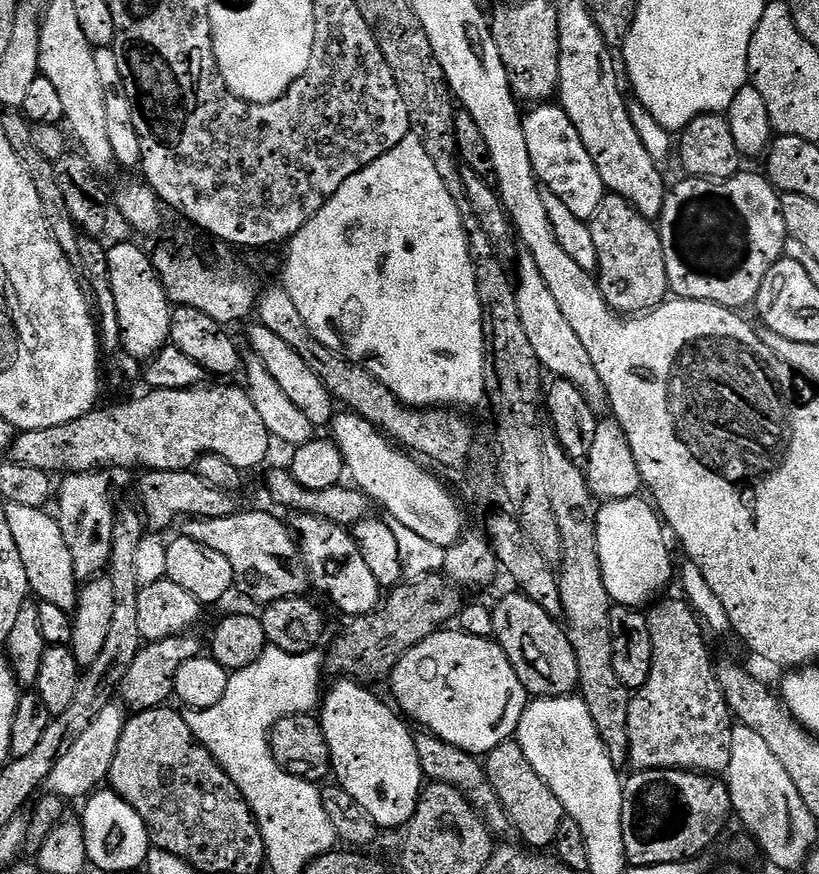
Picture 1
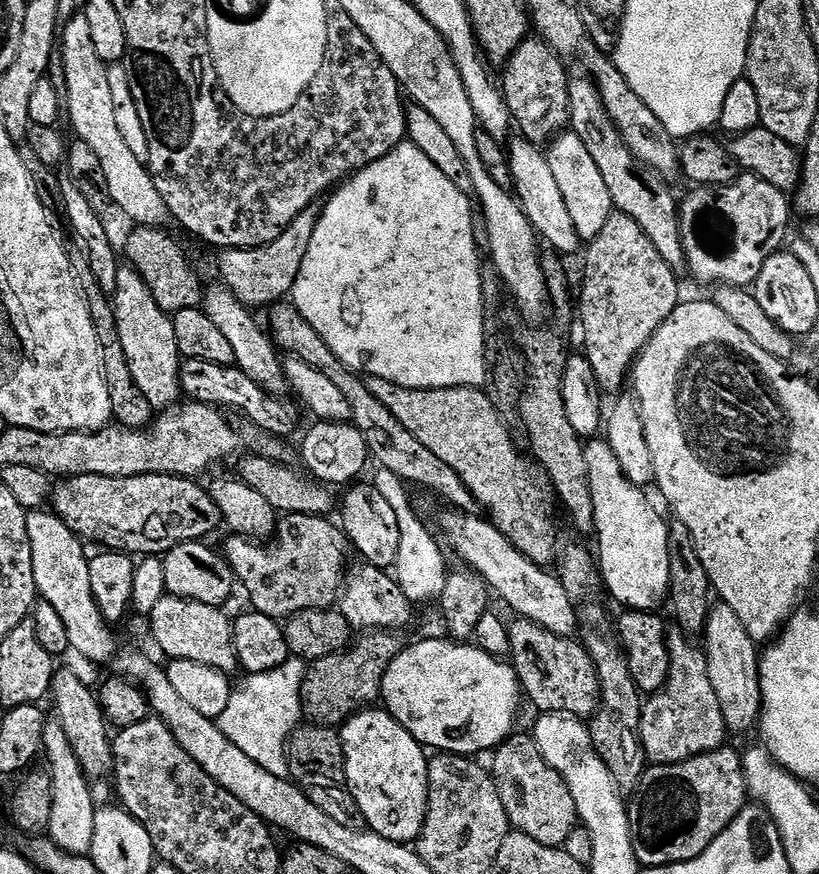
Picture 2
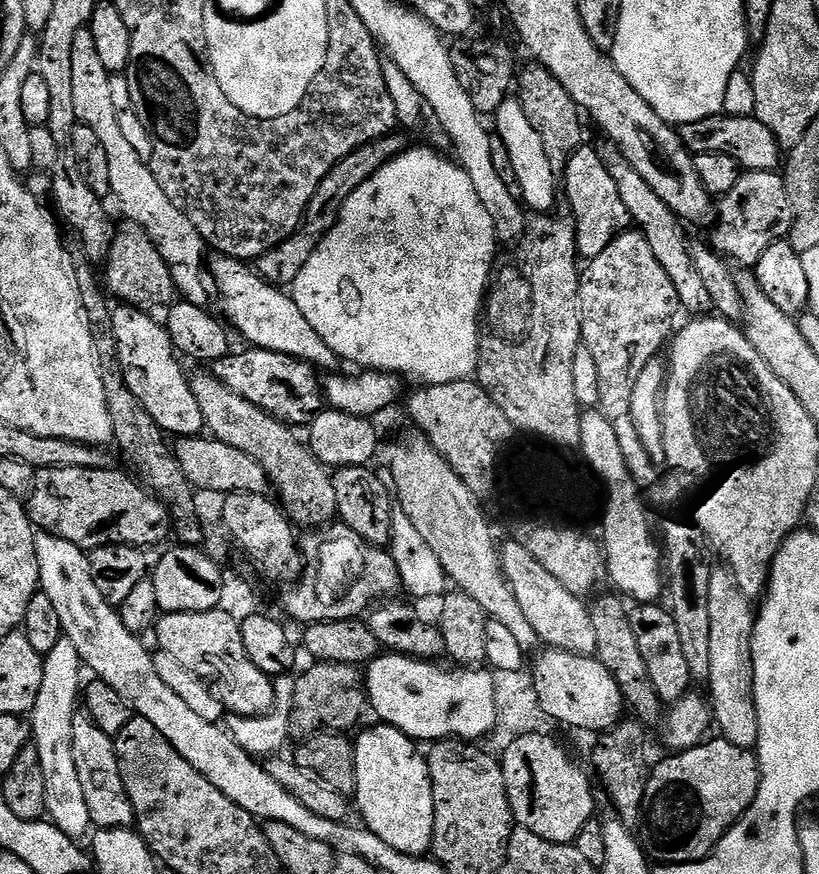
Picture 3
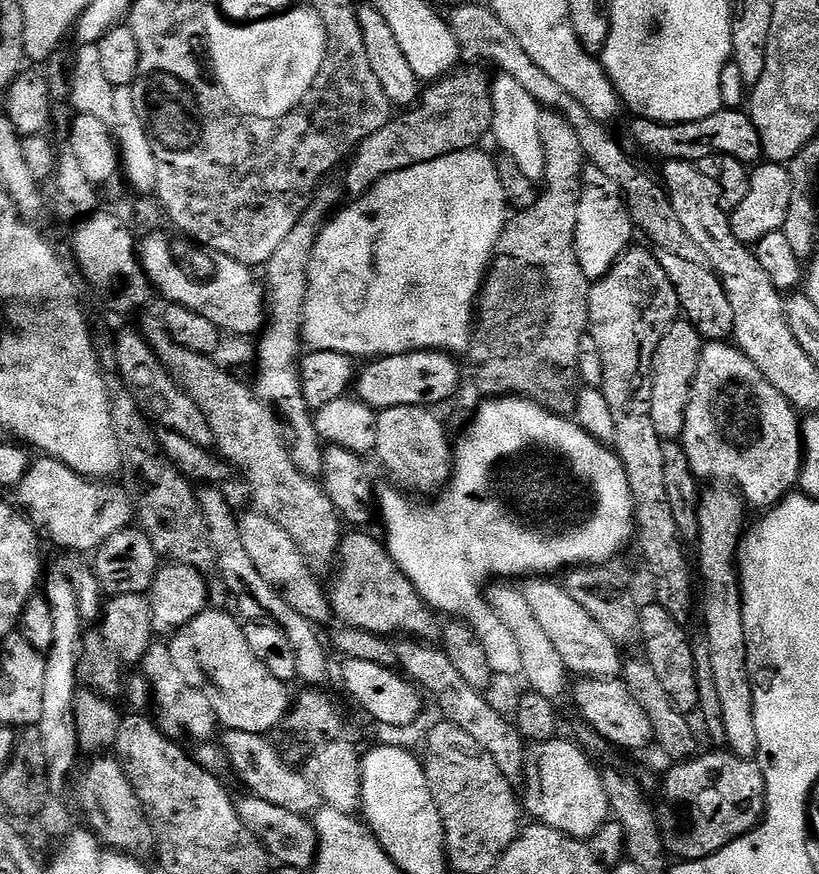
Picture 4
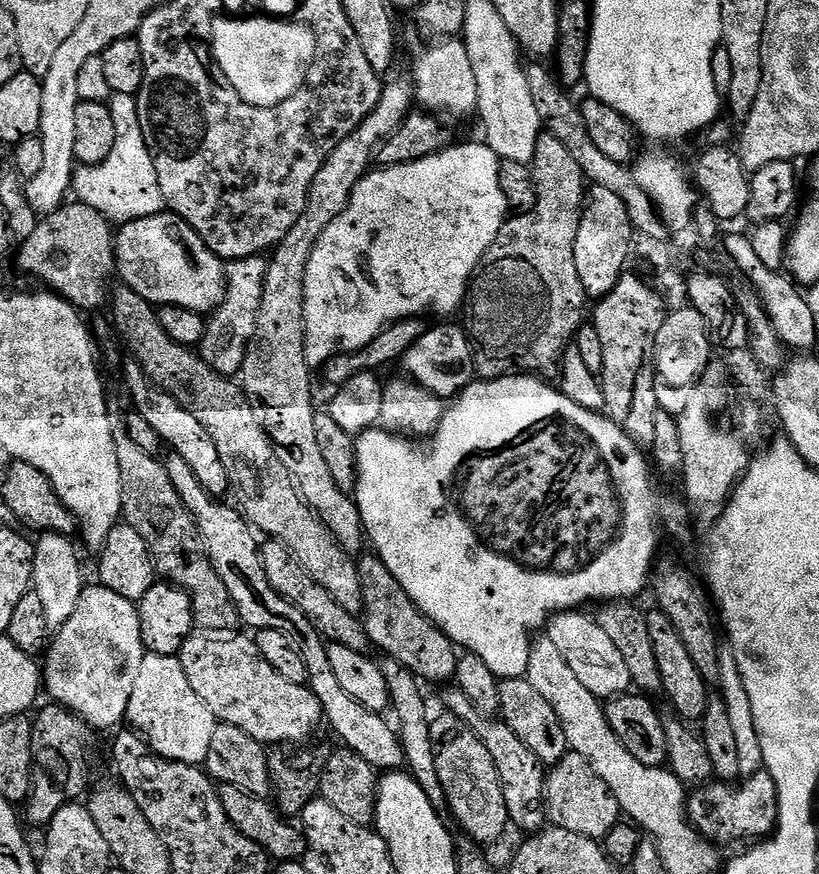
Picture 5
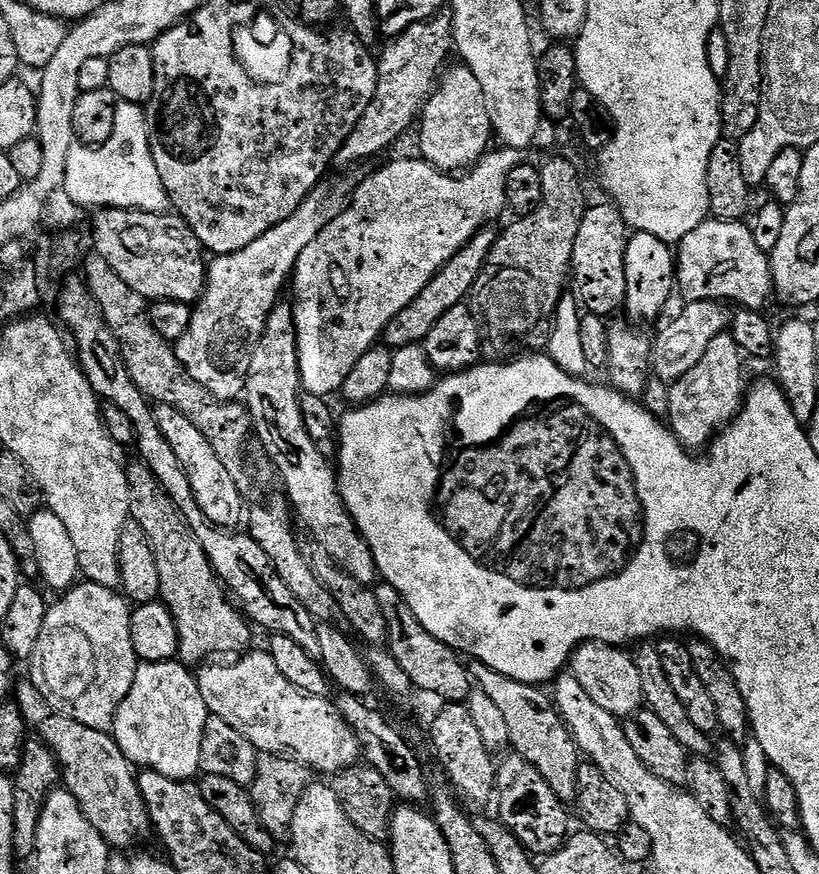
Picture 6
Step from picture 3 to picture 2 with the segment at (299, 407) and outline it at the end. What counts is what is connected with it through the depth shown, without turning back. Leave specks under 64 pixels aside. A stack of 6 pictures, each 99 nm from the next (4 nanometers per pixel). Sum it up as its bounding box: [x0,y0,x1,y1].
[180,359,298,437]

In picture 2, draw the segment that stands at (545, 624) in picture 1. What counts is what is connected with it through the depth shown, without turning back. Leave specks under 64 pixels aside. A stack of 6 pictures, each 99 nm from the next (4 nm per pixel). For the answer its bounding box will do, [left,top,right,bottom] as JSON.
[507,618,600,718]

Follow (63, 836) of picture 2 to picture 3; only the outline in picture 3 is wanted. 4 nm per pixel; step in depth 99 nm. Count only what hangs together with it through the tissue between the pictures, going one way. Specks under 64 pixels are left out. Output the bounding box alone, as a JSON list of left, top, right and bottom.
[30,638,93,838]

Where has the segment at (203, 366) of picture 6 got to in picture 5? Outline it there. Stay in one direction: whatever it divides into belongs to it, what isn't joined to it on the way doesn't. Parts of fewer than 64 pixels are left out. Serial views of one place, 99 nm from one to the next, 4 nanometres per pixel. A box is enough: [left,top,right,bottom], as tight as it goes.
[198,255,268,377]

